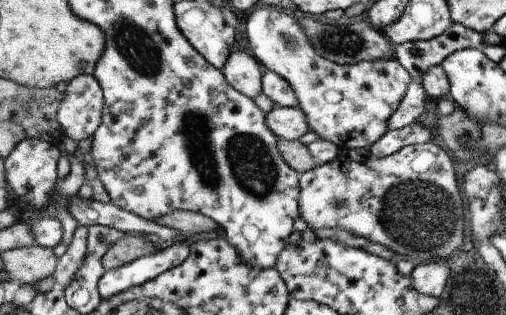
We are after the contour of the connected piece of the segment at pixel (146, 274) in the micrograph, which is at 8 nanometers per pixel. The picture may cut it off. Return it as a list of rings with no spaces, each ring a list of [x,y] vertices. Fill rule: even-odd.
[[[182,237],[181,239],[179,238],[177,244],[171,243],[169,248],[165,248],[161,252],[157,252],[157,254],[144,254],[142,257],[131,261],[131,264],[127,263],[123,267],[105,271],[98,282],[99,294],[103,299],[110,299],[119,294],[119,292],[126,291],[128,288],[145,284],[145,282],[153,280],[161,273],[178,267],[189,256],[189,253],[190,245],[185,242],[185,237]]]

